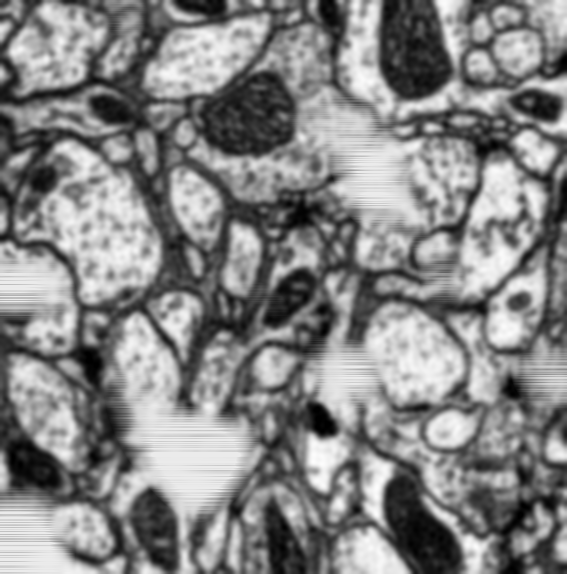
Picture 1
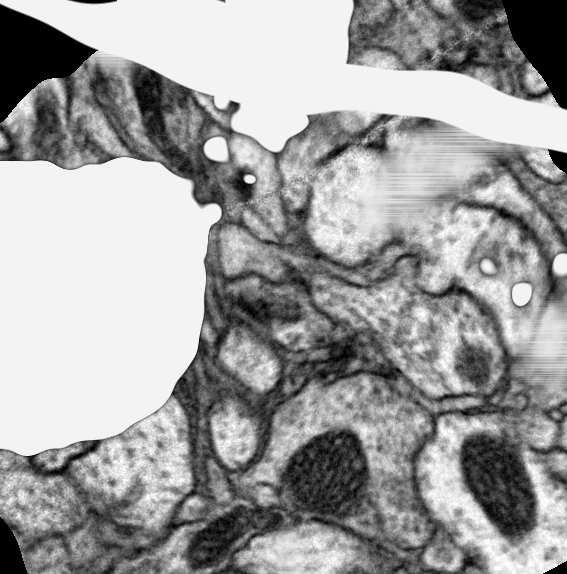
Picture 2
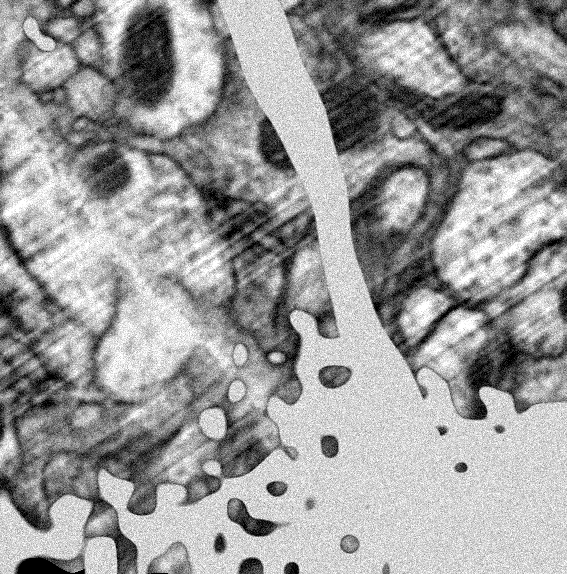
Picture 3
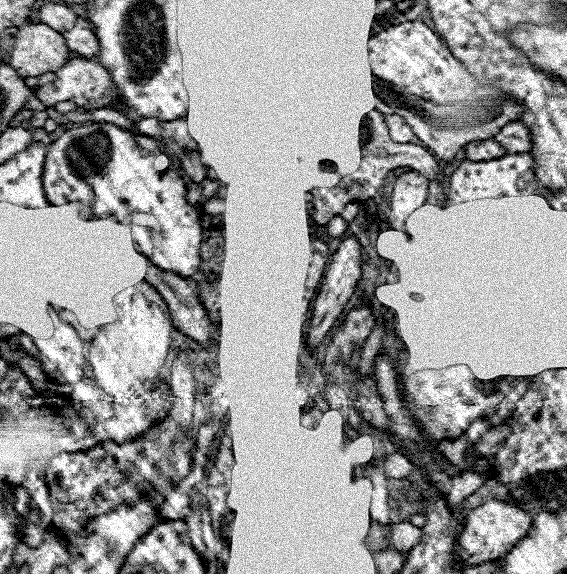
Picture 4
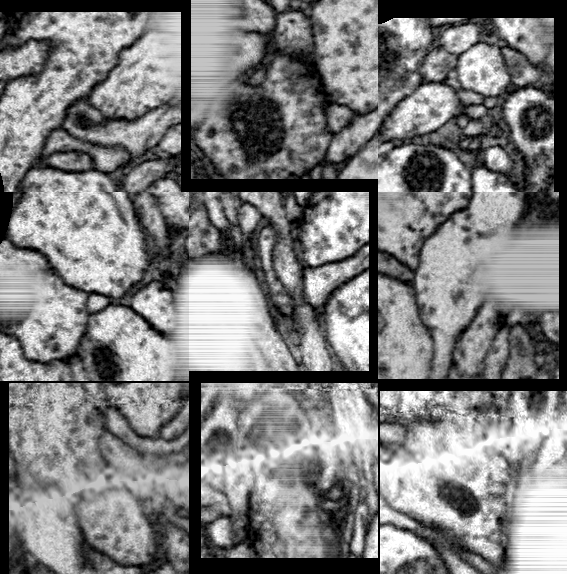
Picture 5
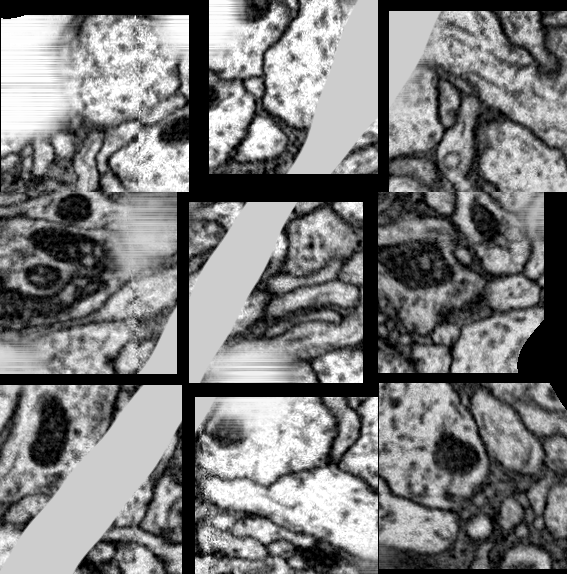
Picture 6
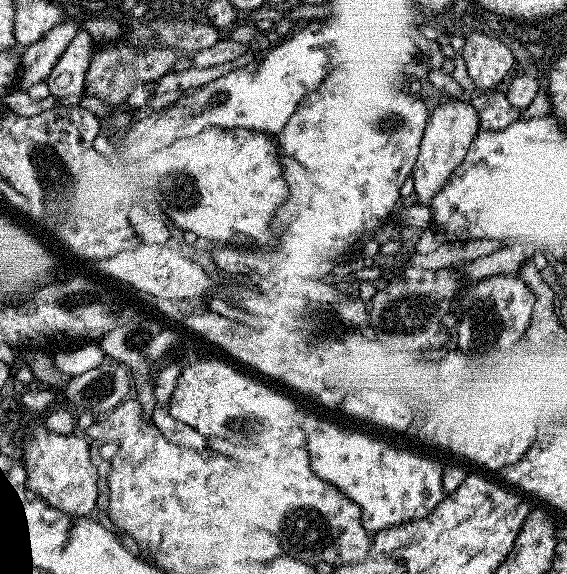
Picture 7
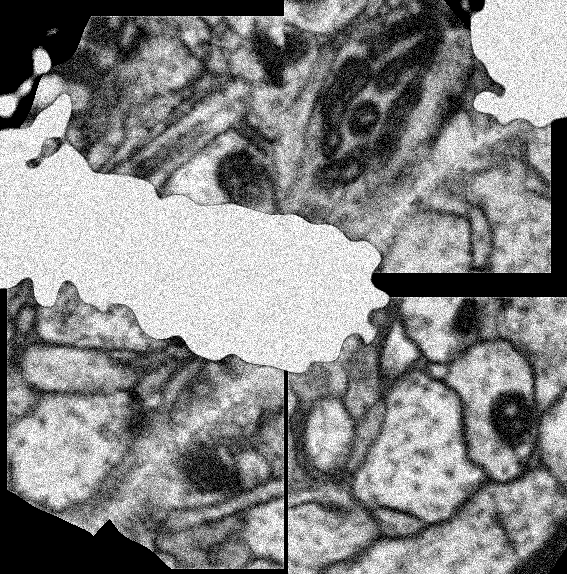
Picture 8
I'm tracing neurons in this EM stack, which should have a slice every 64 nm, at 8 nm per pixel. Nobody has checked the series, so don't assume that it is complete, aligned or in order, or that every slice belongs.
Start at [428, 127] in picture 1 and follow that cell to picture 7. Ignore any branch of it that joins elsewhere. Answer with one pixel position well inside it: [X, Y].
[415, 214]

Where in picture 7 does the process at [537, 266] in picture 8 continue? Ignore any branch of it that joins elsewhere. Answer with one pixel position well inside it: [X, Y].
[188, 507]

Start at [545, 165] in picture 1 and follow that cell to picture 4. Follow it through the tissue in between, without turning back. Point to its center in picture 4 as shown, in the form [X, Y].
[10, 142]

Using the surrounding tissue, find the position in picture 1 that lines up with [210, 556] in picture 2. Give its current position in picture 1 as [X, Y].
[106, 99]

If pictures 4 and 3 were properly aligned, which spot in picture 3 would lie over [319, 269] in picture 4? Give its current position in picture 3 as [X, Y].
[277, 279]

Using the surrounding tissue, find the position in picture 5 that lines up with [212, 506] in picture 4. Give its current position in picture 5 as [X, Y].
[350, 489]

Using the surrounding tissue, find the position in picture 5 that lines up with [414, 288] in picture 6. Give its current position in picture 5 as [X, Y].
[282, 139]

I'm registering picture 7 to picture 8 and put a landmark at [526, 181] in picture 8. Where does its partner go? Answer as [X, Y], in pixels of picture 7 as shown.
[105, 449]

